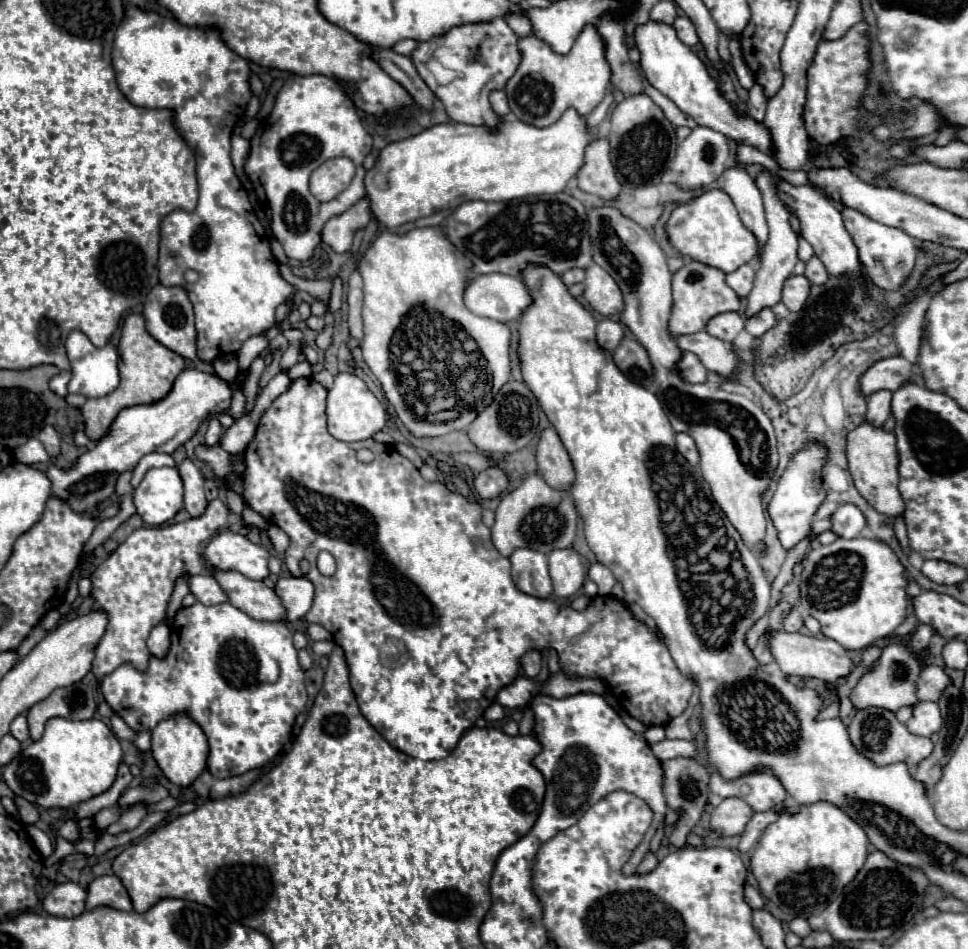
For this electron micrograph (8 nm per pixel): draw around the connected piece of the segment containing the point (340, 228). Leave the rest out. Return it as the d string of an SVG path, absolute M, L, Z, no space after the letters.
M363 198L355 206L351 206L347 212L333 216L325 226L323 226L323 242L331 246L337 254L345 254L352 248L353 239L356 232L365 228L371 219L369 202Z

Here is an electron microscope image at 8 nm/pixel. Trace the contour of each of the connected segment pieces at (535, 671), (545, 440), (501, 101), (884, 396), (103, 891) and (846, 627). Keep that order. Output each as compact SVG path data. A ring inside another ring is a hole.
M527 652L521 660L521 666L523 666L523 672L529 676L529 678L539 678L541 674L541 666L543 666L543 660L541 660L541 654L539 652Z
M553 428L543 430L537 444L537 464L545 482L555 490L571 490L575 482L575 470L567 450L563 448Z
M501 90L491 92L489 94L489 102L491 102L491 108L493 108L495 114L499 114L499 116L507 116L509 114L509 104L507 104L505 92L501 92Z
M879 390L867 398L865 422L879 428L889 418L889 414L891 414L891 392L889 390Z
M99 876L89 884L87 910L111 906L115 910L131 910L131 900L117 876Z
M837 538L829 546L817 546L813 548L807 558L803 560L803 572L801 572L801 586L799 586L799 596L801 596L801 606L803 610L809 610L813 618L819 620L821 632L839 642L845 650L863 650L877 640L889 636L903 620L905 620L905 588L907 580L903 578L903 566L899 564L897 556L893 550L879 542L879 540L869 540L869 538L853 538L853 540L843 540ZM837 576L843 576L845 580L839 580Z

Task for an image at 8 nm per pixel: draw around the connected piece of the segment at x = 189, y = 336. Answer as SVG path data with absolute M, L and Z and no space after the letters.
M153 286L151 292L147 294L145 298L145 304L143 304L143 316L147 320L147 330L149 334L159 340L163 346L167 346L169 350L177 352L179 356L183 358L189 358L195 367L201 368L203 372L215 374L212 365L202 362L197 358L197 350L195 350L195 324L193 324L193 306L187 298L187 292L183 288L167 288L167 286Z

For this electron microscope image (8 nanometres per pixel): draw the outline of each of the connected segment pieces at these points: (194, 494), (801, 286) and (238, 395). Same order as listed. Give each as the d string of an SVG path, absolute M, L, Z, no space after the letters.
M191 460L179 464L177 470L179 470L179 476L183 480L185 508L195 518L195 516L203 514L205 508L207 508L207 500L205 500L205 478L203 478L203 474L197 470L197 466Z
M789 276L783 284L783 304L789 310L799 312L809 296L809 288L811 282L805 276Z
M239 386L233 390L233 402L227 410L227 414L233 418L233 420L239 420L243 414L245 414L245 404L247 404L247 398L243 396L243 392L239 390Z

